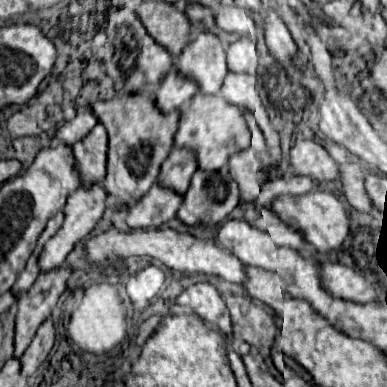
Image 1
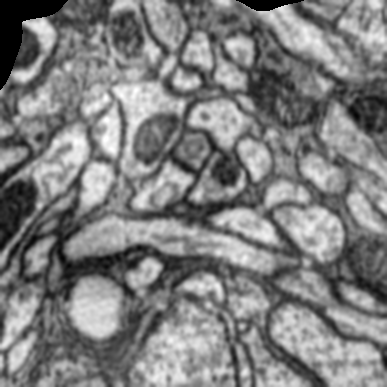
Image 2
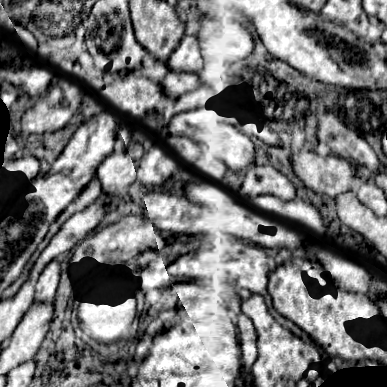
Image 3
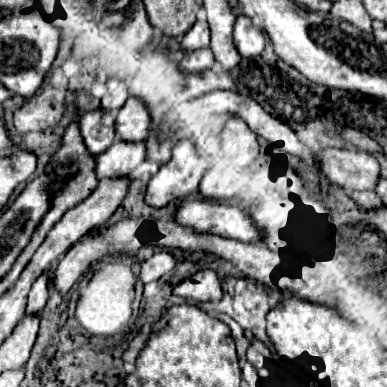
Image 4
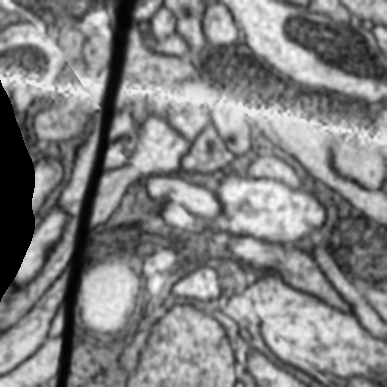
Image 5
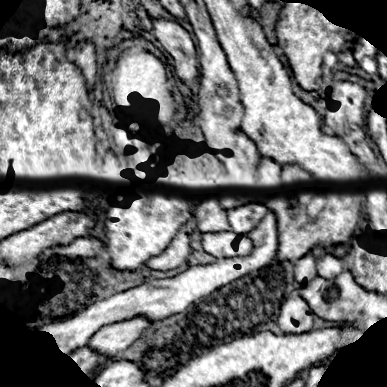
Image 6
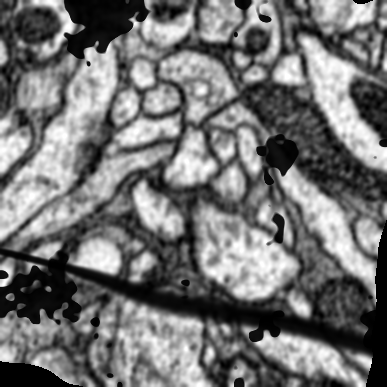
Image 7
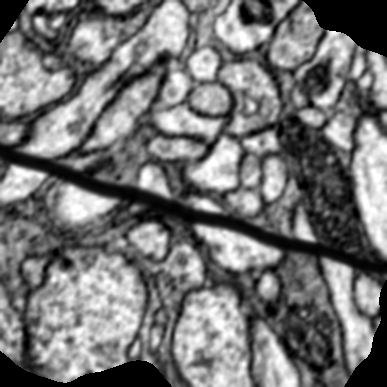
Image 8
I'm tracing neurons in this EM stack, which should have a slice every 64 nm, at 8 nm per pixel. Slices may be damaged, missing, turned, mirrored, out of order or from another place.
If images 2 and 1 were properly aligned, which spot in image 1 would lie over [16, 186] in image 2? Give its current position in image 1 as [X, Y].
[14, 197]

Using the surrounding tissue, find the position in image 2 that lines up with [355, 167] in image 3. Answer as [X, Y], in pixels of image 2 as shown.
[364, 168]

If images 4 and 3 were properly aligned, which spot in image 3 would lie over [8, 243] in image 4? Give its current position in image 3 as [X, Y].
[15, 243]

